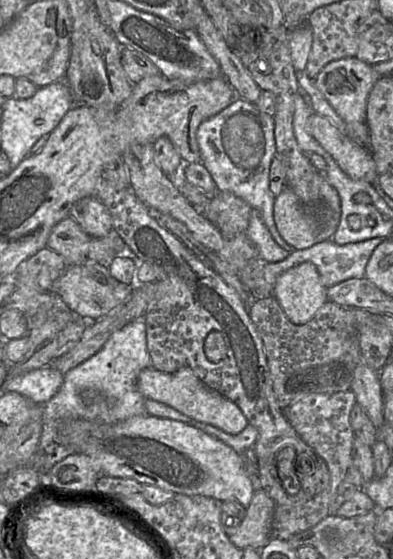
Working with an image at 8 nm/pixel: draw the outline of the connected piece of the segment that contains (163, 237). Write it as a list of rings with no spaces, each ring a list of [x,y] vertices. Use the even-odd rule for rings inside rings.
[[[101,179],[96,198],[111,215],[113,229],[136,256],[153,267],[157,276],[154,299],[143,317],[151,366],[164,373],[189,367],[206,387],[238,406],[248,423],[258,431],[253,452],[260,489],[264,489],[276,505],[295,505],[310,499],[316,489],[312,476],[315,454],[297,435],[276,400],[263,342],[248,314],[247,304],[181,239],[158,221],[151,213],[152,209],[135,195],[130,185],[116,189]],[[210,332],[220,332],[225,341],[226,352],[218,362],[208,360],[204,352],[204,342]],[[284,438],[297,441],[296,447],[290,446],[296,452],[293,464],[301,485],[296,495],[287,494],[278,476],[277,453],[289,446],[279,448],[279,444],[274,444]]]

